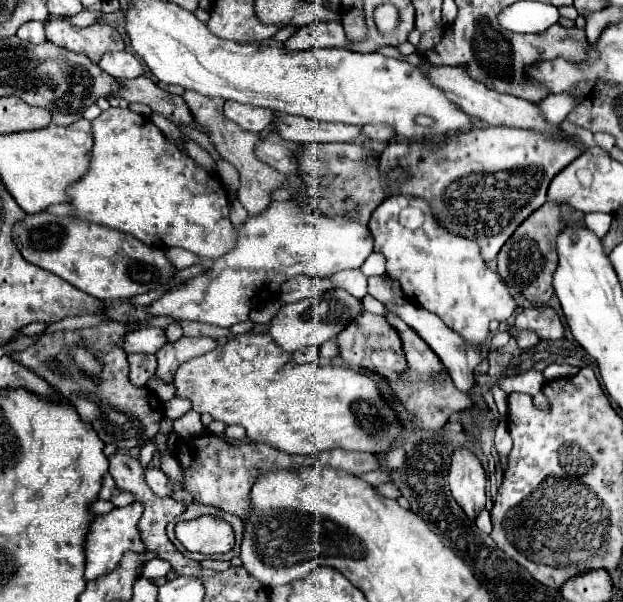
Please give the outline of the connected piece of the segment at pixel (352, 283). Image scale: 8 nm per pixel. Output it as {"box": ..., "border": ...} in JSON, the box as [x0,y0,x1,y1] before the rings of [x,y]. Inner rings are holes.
{"box":[330,270,366,298],"border":[[[344,270],[344,272],[336,272],[330,276],[332,282],[336,282],[338,286],[342,286],[346,292],[350,292],[356,298],[364,298],[366,296],[366,276],[360,270]]]}

